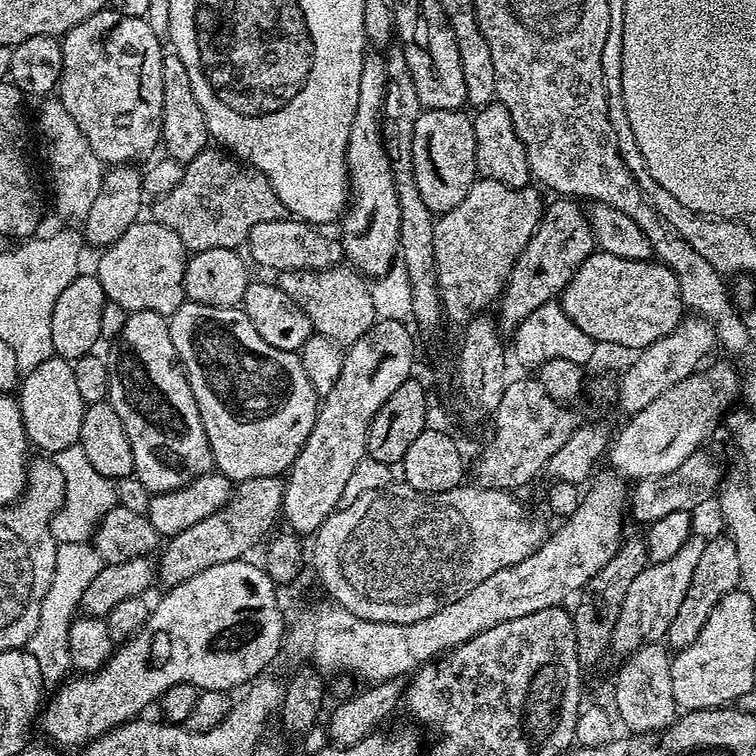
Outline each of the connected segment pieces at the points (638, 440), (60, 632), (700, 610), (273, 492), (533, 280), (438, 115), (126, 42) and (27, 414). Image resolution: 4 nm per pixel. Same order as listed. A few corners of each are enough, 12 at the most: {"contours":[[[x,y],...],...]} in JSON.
{"contours":[[[728,364],[658,394],[610,444],[619,475],[670,474],[741,395]],[[57,544],[54,578],[26,651],[49,685],[72,663],[68,627],[102,561]],[[709,539],[670,622],[673,649],[690,646],[710,610],[741,587],[738,550]],[[280,476],[239,481],[210,518],[171,537],[165,589],[245,559],[281,517]],[[572,198],[545,207],[498,297],[515,333],[553,303],[592,255],[588,214]],[[467,111],[414,122],[414,178],[434,214],[478,178]],[[95,12],[62,37],[58,99],[105,165],[161,147],[165,49]],[[53,354],[18,388],[33,449],[78,443],[86,405]]]}

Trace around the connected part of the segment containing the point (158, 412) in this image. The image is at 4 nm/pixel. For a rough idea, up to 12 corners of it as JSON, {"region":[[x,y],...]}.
{"region":[[128,313],[107,401],[150,493],[213,467],[166,317]]}

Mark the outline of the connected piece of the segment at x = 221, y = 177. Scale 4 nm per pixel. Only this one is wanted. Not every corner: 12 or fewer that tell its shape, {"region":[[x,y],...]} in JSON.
{"region":[[212,146],[155,197],[192,254],[286,216],[259,170]]}

